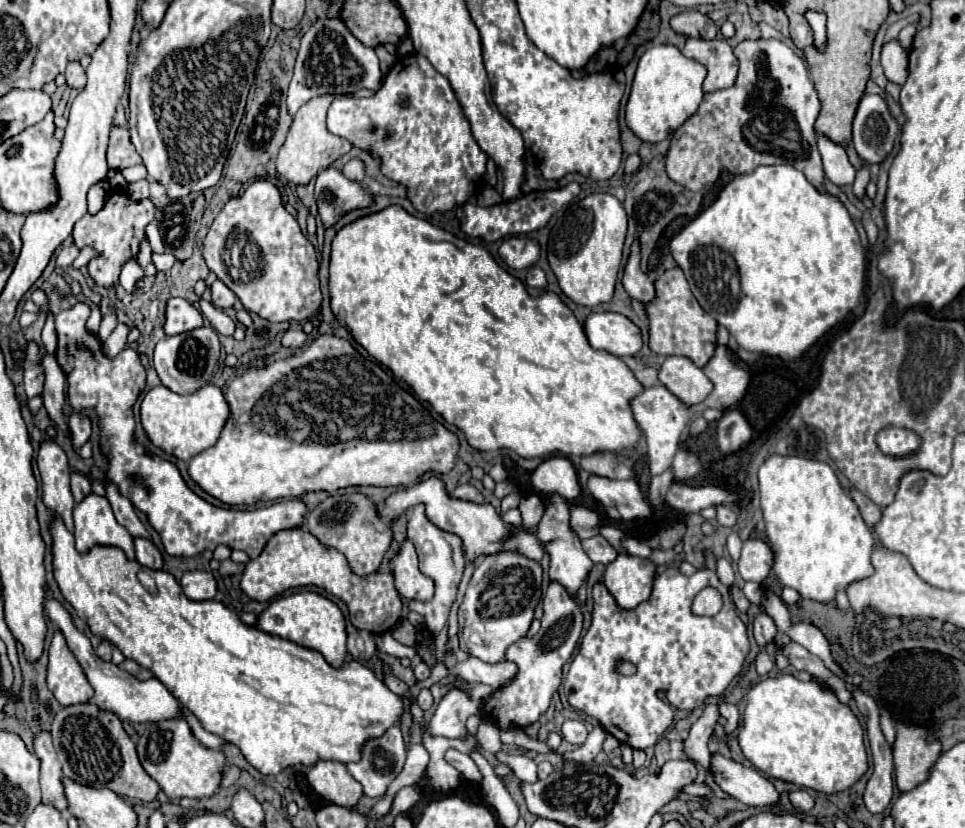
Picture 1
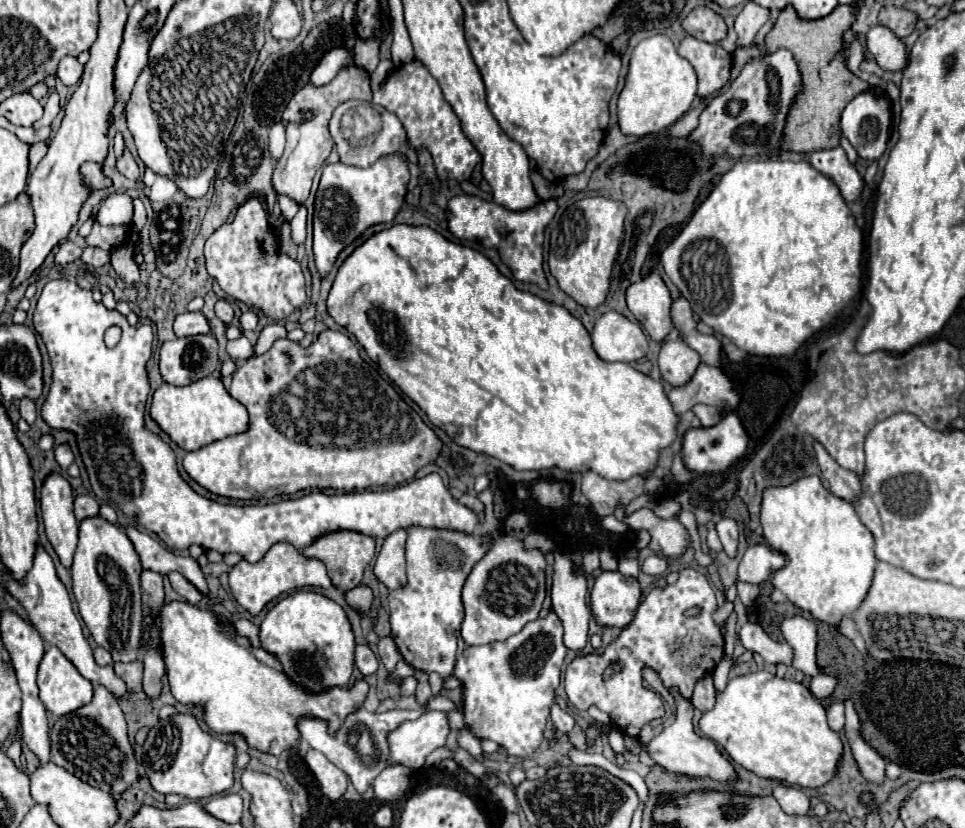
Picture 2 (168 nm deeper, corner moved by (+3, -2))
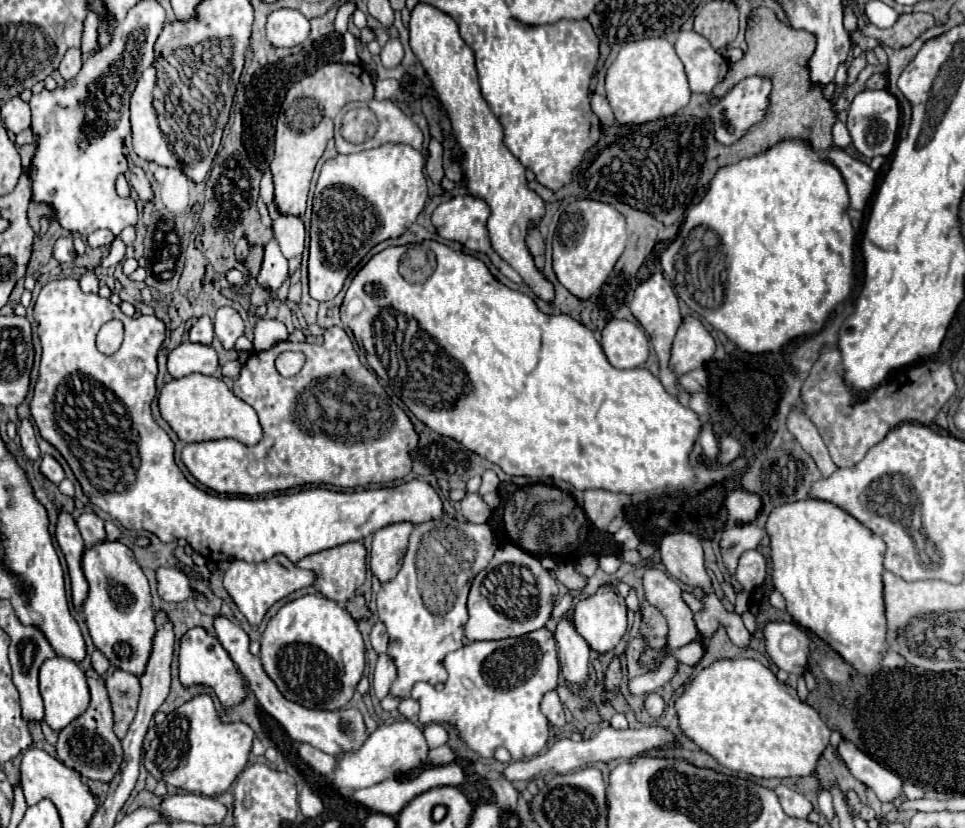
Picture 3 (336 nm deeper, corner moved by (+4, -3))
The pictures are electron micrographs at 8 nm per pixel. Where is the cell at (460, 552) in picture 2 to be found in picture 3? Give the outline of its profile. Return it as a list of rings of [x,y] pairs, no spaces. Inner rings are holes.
[[[437,518],[415,526],[401,570],[393,580],[383,582],[377,592],[377,612],[389,634],[387,656],[397,666],[397,678],[389,690],[391,696],[407,700],[413,684],[447,680],[443,660],[449,652],[463,646],[471,582],[491,562],[495,550],[495,538],[487,524],[471,524],[457,518],[447,518],[445,524],[445,518]]]

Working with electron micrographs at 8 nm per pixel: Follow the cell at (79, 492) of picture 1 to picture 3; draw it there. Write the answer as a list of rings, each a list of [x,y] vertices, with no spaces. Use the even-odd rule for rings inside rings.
[[[89,512],[81,514],[81,518],[77,520],[77,526],[79,526],[79,532],[81,532],[87,548],[93,548],[93,546],[101,544],[103,540],[107,540],[103,520],[97,514],[89,514]]]

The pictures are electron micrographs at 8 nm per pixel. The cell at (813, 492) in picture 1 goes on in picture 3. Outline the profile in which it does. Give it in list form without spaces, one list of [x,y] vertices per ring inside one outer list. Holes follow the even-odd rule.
[[[807,498],[775,508],[769,514],[765,528],[771,538],[773,586],[787,600],[787,612],[793,616],[793,620],[801,628],[807,628],[825,640],[859,674],[867,676],[879,672],[881,660],[889,648],[883,600],[885,542],[835,504]]]

